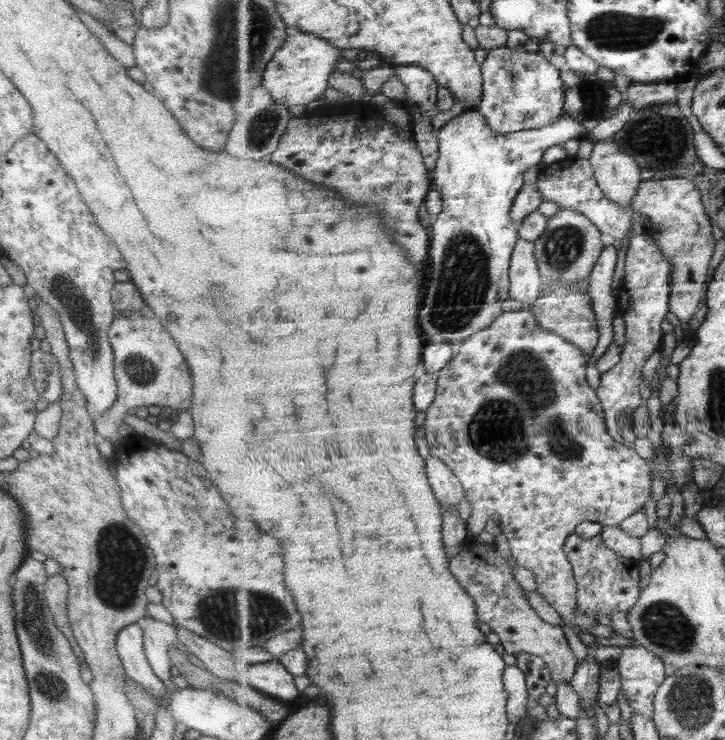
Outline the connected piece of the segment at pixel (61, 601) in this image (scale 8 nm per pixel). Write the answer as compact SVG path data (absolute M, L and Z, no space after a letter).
M62 574L48 576L44 583L44 600L54 619L54 624L64 634L66 640L73 643L72 630L67 623L66 598L68 587Z

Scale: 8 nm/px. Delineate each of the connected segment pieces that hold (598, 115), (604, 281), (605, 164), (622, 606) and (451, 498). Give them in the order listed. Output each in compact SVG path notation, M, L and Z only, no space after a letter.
M566 67L561 69L562 79L565 82L566 108L565 115L579 118L583 126L588 125L587 132L595 129L599 122L614 118L619 108L624 104L625 94L615 88L614 81L605 81L597 74L582 74L573 72Z
M607 240L607 246L603 254L599 256L591 276L589 276L589 294L593 300L593 308L599 320L599 344L595 352L587 360L587 382L593 390L600 386L602 375L596 367L596 360L603 356L607 346L613 342L613 316L618 310L618 299L614 296L611 288L615 268L617 268L618 245Z
M612 138L595 143L589 160L594 167L596 180L605 192L605 198L609 198L625 208L630 208L637 196L639 184L645 179L641 174L639 164L626 151L623 151L623 148L616 144Z
M576 532L567 538L565 544L574 576L578 583L578 610L598 621L598 616L613 616L616 612L629 612L640 600L642 576L640 561L624 557L608 547L601 535L584 539Z
M431 454L426 459L426 469L443 512L447 511L449 507L457 507L459 502L466 498L463 483L443 459Z

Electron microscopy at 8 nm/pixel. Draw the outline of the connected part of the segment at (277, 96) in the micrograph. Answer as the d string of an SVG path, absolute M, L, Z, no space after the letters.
M290 34L289 40L277 50L273 60L267 64L264 86L275 102L284 106L305 106L323 98L330 87L331 75L338 70L339 59L343 59L343 49L333 46L329 40L315 34Z

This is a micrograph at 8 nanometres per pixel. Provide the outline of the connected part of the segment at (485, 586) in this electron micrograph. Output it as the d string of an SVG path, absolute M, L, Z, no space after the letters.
M467 537L461 553L450 559L451 573L459 579L467 593L474 598L478 607L478 618L498 635L501 646L509 655L519 656L521 653L535 654L549 665L556 682L573 680L578 661L565 638L561 626L553 626L544 622L538 612L531 607L528 594L519 586L513 576L513 568L518 564L513 556L505 558L495 549L493 543L479 543L478 537Z

